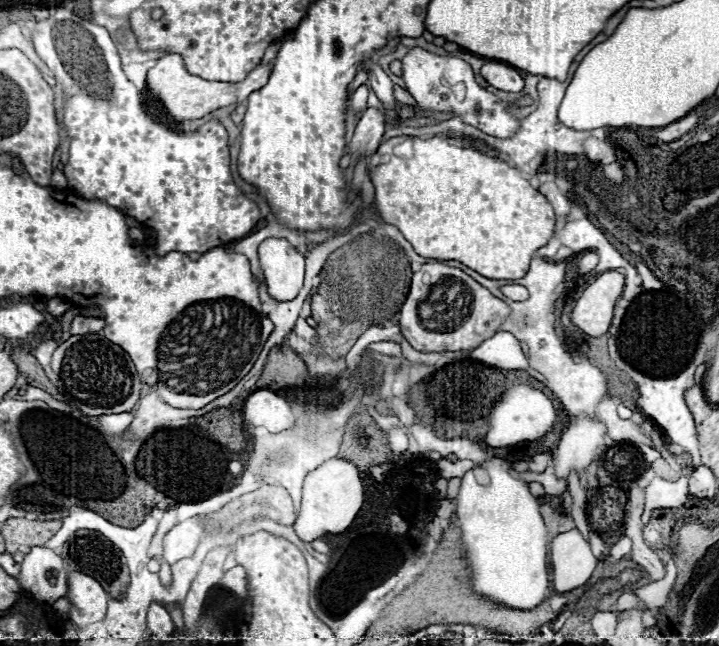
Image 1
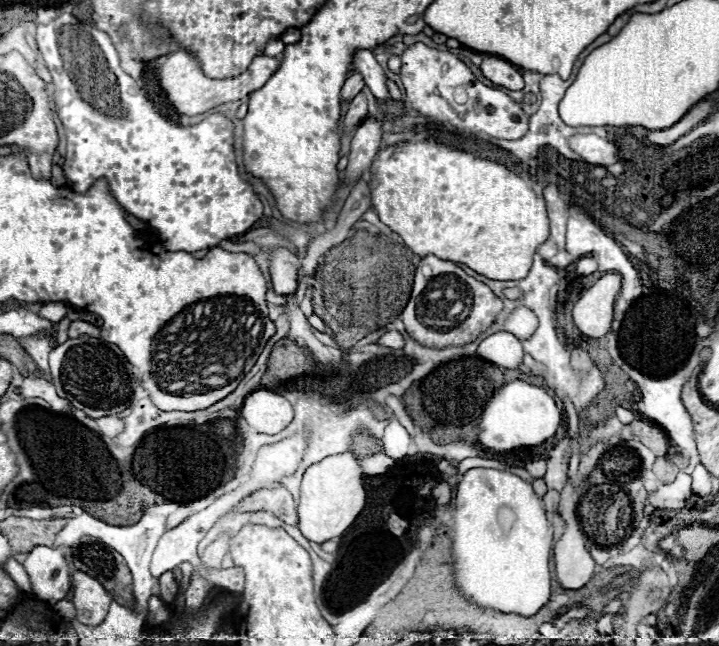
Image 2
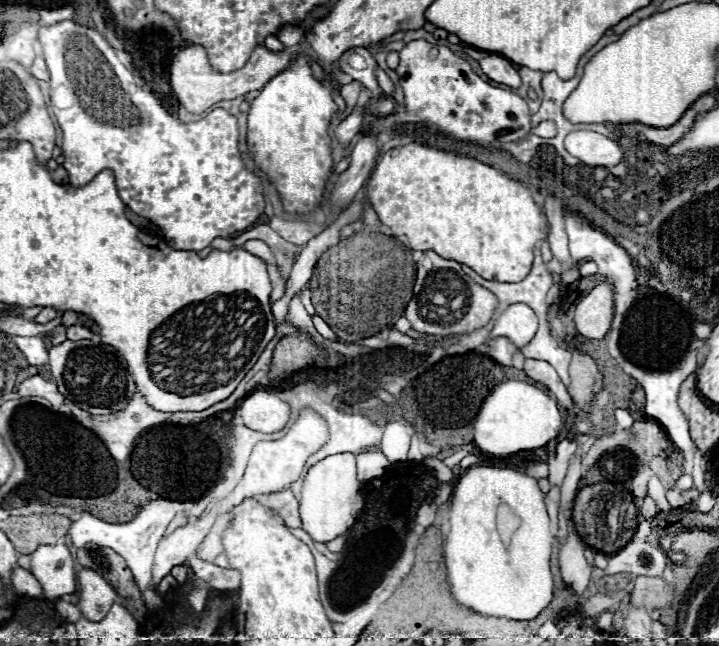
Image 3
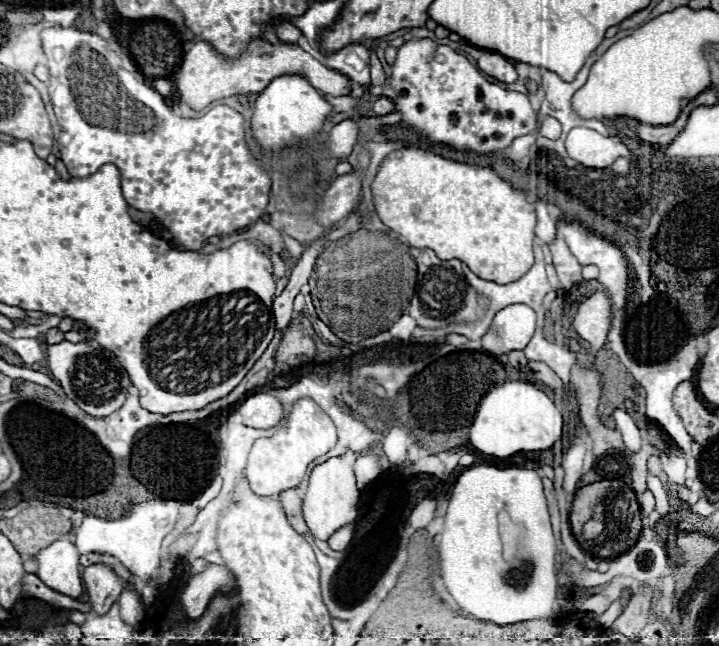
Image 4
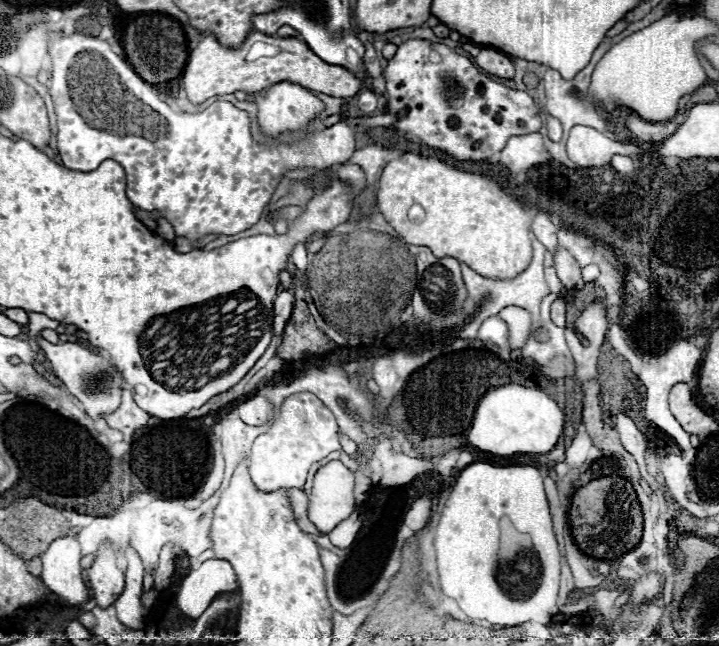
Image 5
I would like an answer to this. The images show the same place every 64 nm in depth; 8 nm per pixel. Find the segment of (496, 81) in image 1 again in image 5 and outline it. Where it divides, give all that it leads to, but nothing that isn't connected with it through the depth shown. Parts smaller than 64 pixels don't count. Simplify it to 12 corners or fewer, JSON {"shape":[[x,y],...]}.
{"shape":[[482,48],[476,64],[500,78],[514,78],[512,58]]}

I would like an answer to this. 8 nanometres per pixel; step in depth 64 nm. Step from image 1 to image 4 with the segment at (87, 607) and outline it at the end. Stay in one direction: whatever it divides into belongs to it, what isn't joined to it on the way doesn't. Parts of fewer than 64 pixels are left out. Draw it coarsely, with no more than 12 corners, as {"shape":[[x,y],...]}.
{"shape":[[108,564],[84,568],[88,602],[106,614],[124,590]]}

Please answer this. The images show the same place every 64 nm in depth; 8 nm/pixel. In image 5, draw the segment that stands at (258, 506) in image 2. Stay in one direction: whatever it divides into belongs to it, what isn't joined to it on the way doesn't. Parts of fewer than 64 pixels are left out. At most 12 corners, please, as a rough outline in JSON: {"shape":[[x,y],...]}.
{"shape":[[290,488],[290,502],[298,526],[320,536],[308,518],[308,494]]}

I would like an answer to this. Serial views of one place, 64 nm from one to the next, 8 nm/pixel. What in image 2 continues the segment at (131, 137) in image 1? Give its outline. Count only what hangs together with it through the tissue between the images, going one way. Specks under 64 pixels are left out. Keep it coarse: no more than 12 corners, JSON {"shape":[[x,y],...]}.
{"shape":[[38,24],[68,186],[108,178],[166,250],[262,202],[234,124],[162,116],[106,32]]}

